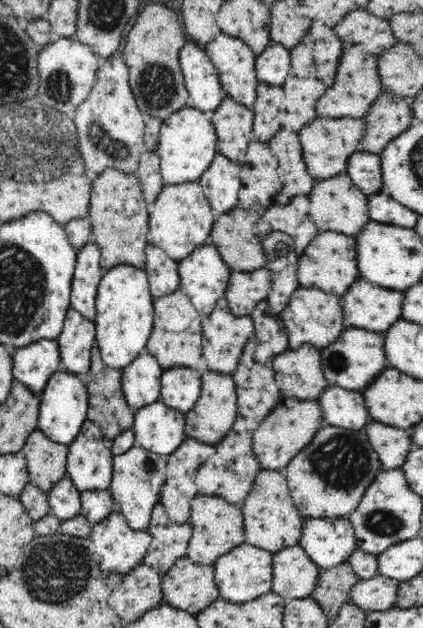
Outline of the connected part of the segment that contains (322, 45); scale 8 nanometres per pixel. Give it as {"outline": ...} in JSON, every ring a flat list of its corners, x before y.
{"outline":[[326,27,324,31,309,31,290,51,293,75,299,78,313,75,329,88,334,85,346,46,334,29]]}

